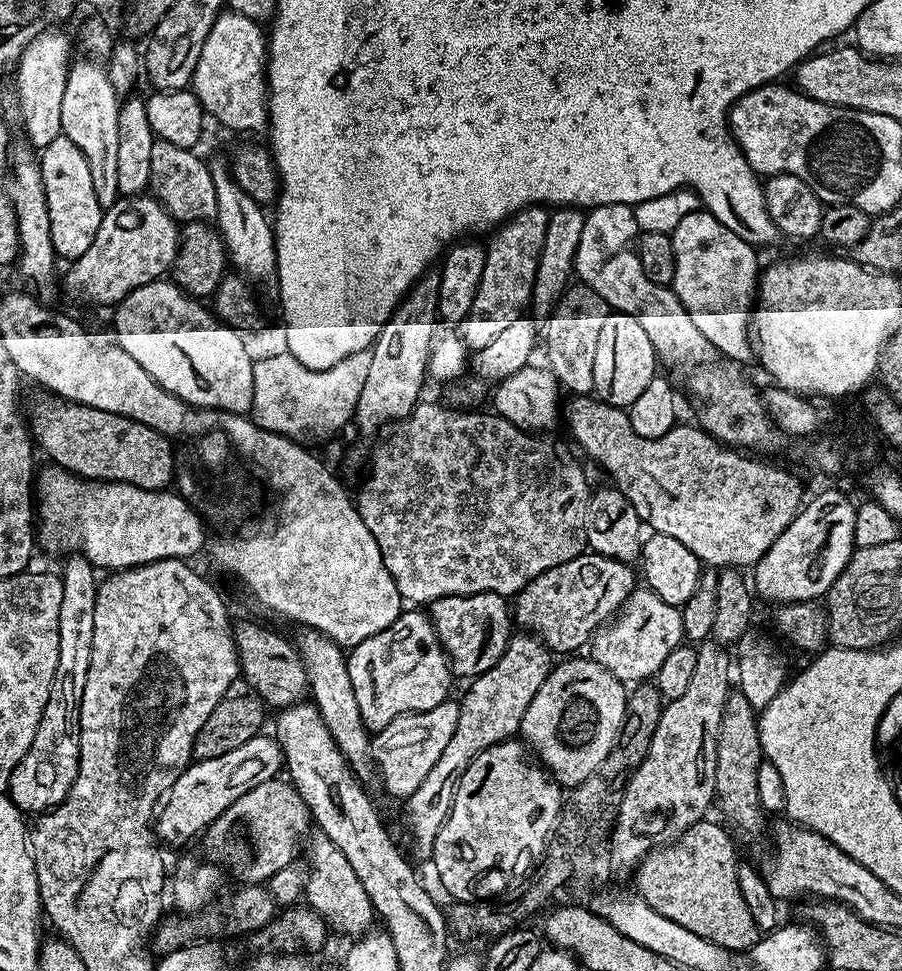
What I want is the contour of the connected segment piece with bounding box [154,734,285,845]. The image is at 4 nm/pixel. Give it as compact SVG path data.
M261 734L242 742L242 746L229 750L218 758L196 760L189 764L174 782L174 786L163 797L154 820L154 831L165 845L184 844L203 833L209 824L219 818L225 810L246 790L254 790L267 780L277 779L285 767L284 752L279 742L271 735Z

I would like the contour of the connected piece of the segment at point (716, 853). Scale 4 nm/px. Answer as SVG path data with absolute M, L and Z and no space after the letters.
M705 818L686 829L672 843L652 848L635 869L634 888L651 908L658 910L658 914L678 922L678 926L686 926L686 930L694 930L698 938L706 938L729 950L750 950L761 939L762 933L750 916L750 906L746 906L746 898L742 896L738 884L738 857L728 837L729 829L723 823L720 824Z

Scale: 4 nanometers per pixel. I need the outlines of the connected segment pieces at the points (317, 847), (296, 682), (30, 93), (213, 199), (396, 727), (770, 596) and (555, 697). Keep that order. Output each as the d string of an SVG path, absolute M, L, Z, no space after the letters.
M316 834L310 840L306 844L306 867L310 879L304 884L307 903L324 917L333 933L341 932L347 938L359 937L373 927L372 899L366 890L362 890L362 882L358 882L358 874L354 874L350 862L346 862L346 854L342 854L342 850L338 850L330 838Z
M237 619L234 624L236 653L240 659L242 680L249 684L251 691L256 693L269 709L283 710L303 701L308 687L308 672L304 669L296 645L291 639L279 636L252 620Z
M51 28L43 31L42 34L38 34L38 36L30 42L26 50L23 51L20 59L18 59L16 63L16 89L14 89L14 94L17 98L18 116L22 118L27 143L38 150L41 150L50 144L50 142L54 141L54 138L62 134L62 99L65 93L66 78L68 77L70 67L70 59L68 60L70 46L67 36L60 31L62 30Z
M156 140L154 150L150 150L150 182L151 195L159 200L164 209L177 222L202 220L212 222L218 210L218 194L214 186L212 169L207 163L196 157L197 153L190 148L173 146L171 142Z
M449 698L433 710L400 715L390 722L390 725L373 735L371 759L376 765L378 776L381 776L385 788L392 795L401 800L412 796L446 750L447 743L457 729L459 717L459 701Z
M820 492L811 500L754 565L754 592L759 599L776 600L777 605L819 601L850 562L856 548L857 505L844 492Z
M578 658L561 659L553 667L546 682L538 686L538 694L534 694L530 706L526 706L526 714L520 723L523 739L530 748L532 743L531 751L564 786L581 784L600 768L620 739L624 713L628 710L628 692L613 672L597 660L574 659Z

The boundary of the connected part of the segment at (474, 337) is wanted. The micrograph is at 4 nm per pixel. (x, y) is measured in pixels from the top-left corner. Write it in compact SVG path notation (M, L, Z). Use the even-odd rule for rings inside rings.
M532 205L509 217L495 231L496 236L486 248L486 262L478 282L478 294L474 294L474 306L458 328L465 348L477 352L482 346L490 346L497 334L503 334L518 317L525 315L532 302L532 287L550 216L547 207Z

